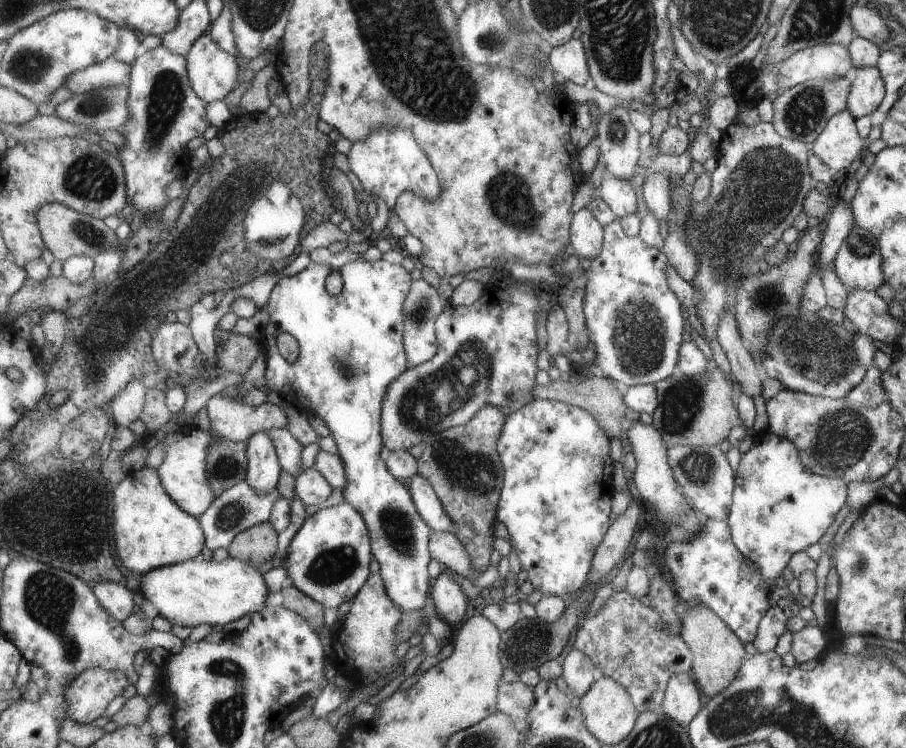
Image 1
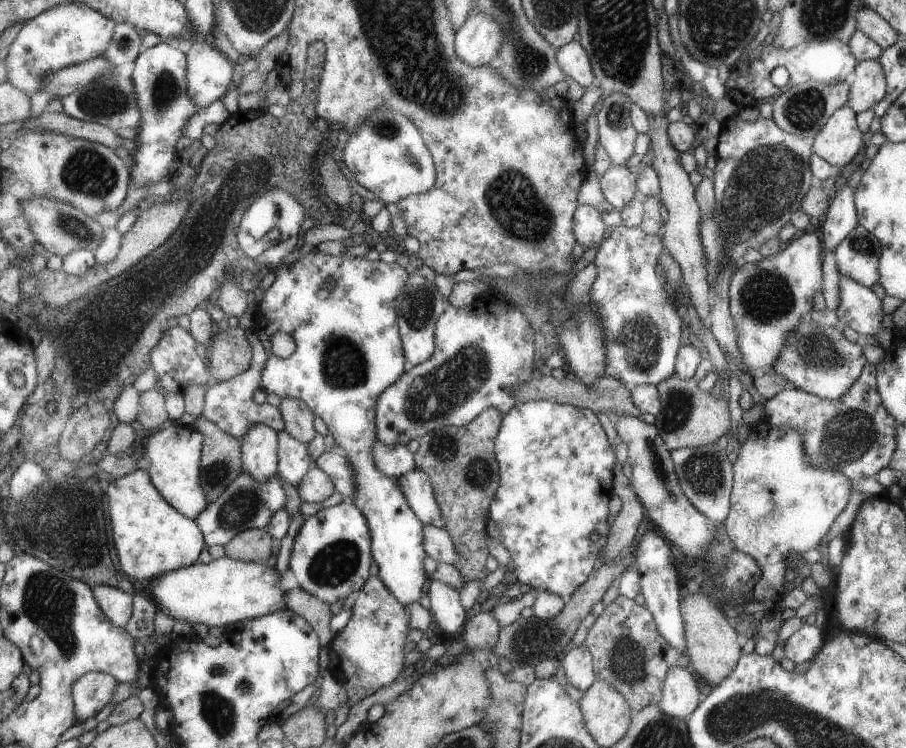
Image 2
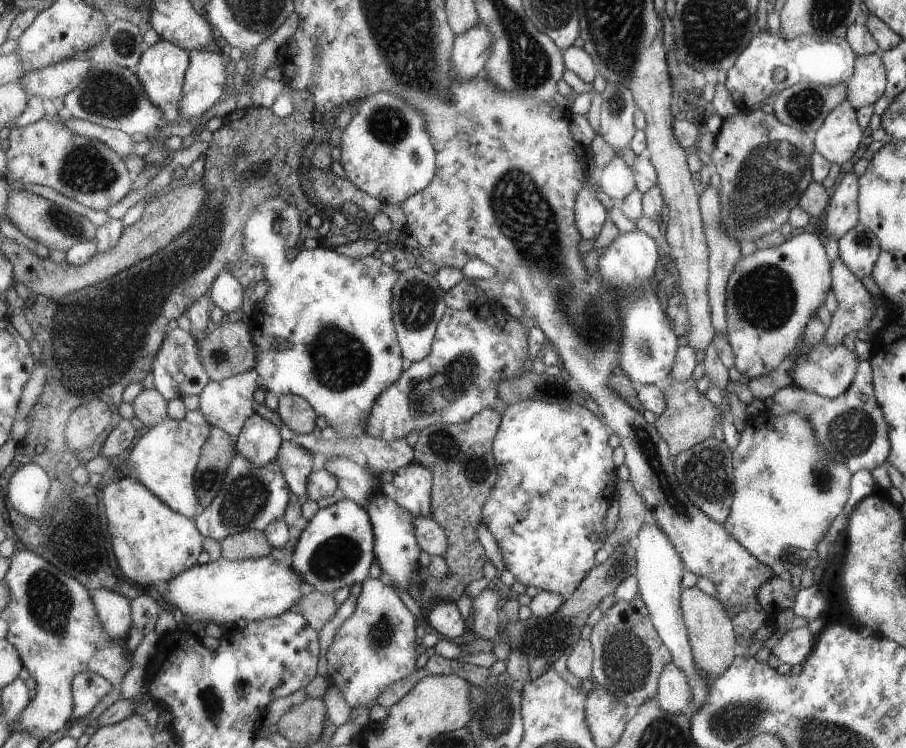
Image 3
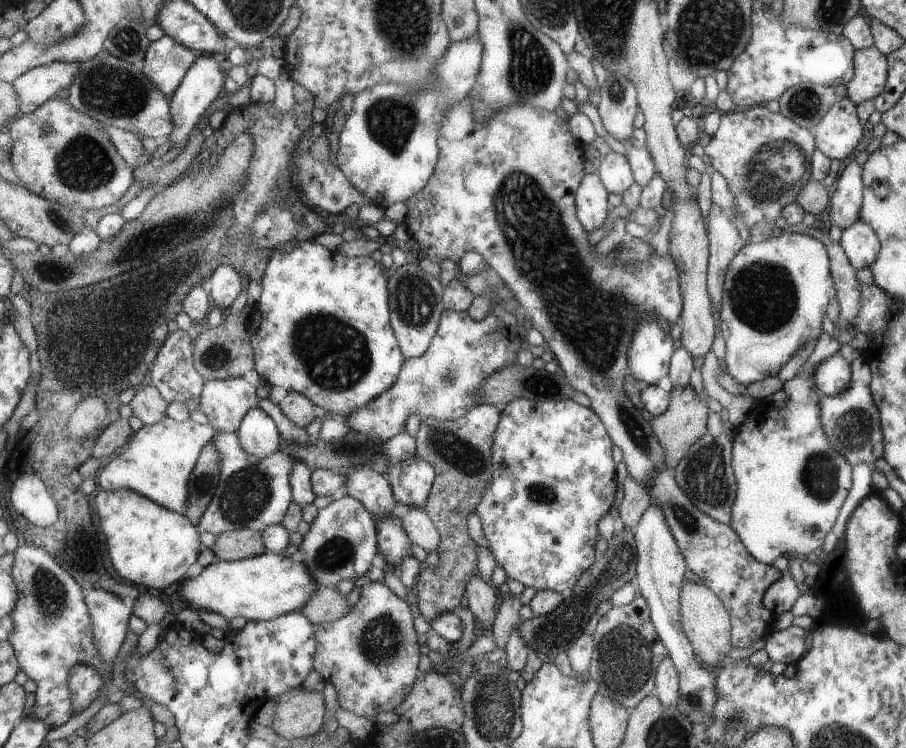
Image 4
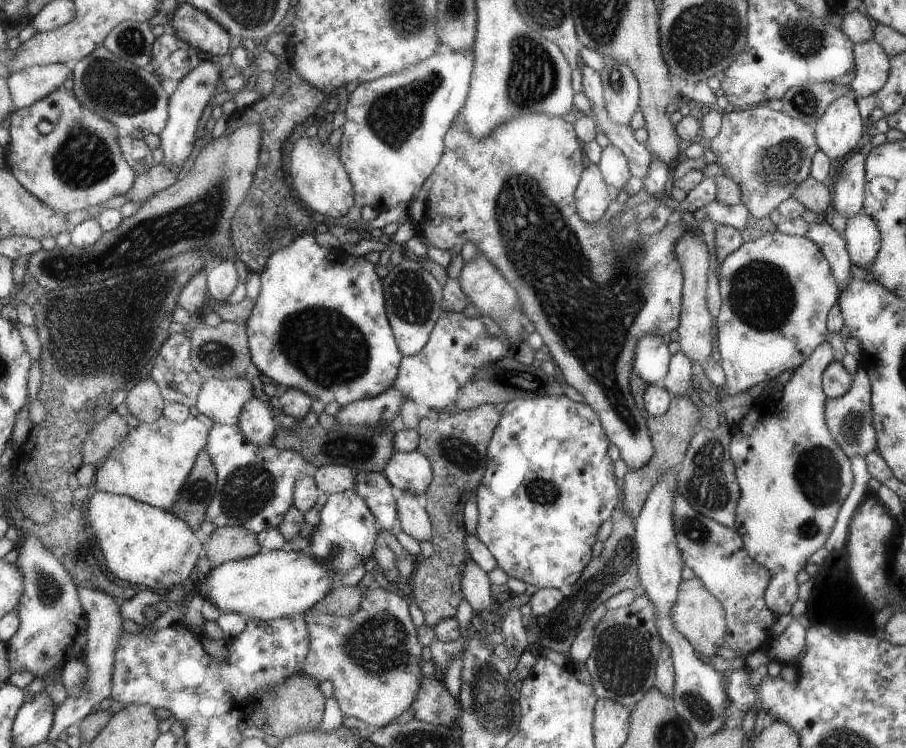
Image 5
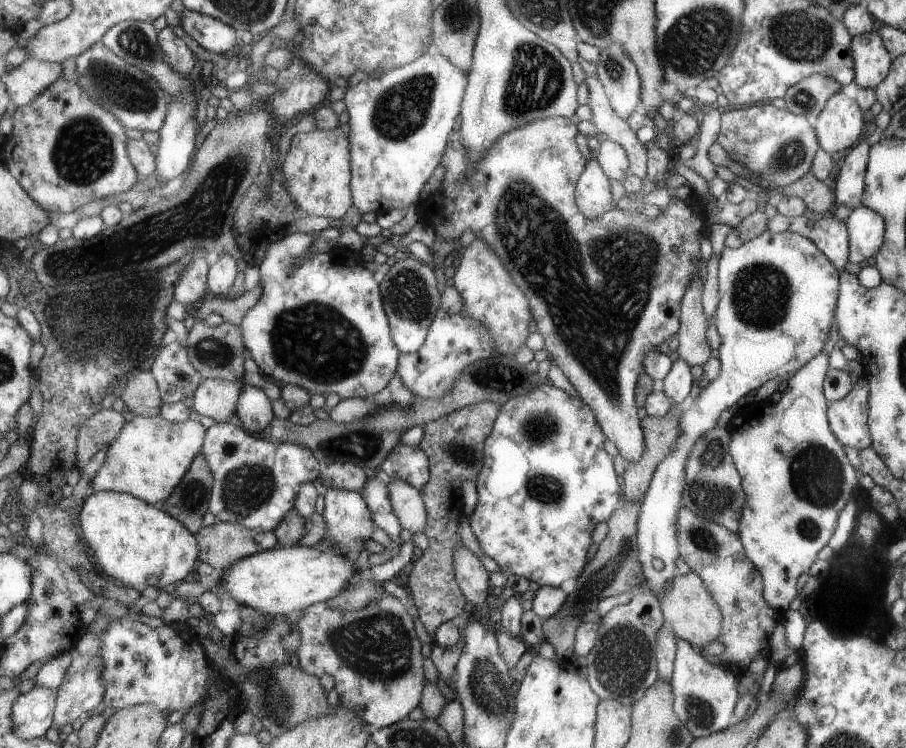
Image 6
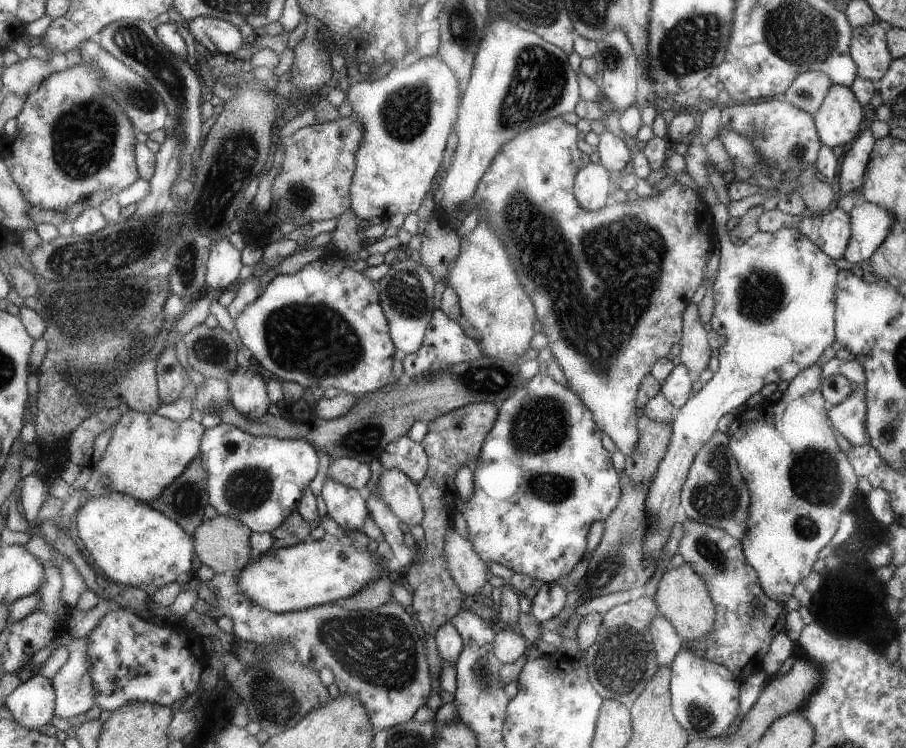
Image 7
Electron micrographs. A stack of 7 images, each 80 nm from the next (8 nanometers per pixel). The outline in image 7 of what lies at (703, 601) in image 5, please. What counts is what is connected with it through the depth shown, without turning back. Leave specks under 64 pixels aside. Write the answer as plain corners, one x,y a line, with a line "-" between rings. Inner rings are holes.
687,563
678,568
667,566
658,582
653,600
658,606
659,614
671,623
684,644
690,640
701,640
713,630
716,609
707,584

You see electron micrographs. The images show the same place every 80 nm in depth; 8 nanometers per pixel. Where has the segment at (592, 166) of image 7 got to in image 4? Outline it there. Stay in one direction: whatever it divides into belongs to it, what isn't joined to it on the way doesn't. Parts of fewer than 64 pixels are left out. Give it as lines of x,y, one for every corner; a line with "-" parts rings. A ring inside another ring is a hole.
585,173
576,192
576,217
587,234
600,228
609,215
607,195
598,173

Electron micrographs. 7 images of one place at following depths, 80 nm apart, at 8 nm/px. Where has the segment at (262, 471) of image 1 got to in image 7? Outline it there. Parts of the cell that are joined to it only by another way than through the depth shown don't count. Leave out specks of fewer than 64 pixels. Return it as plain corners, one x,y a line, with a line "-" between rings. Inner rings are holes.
238,368
229,381
232,392
232,402
242,415
251,420
260,421
269,415
269,408
275,402
267,394
267,380
256,372

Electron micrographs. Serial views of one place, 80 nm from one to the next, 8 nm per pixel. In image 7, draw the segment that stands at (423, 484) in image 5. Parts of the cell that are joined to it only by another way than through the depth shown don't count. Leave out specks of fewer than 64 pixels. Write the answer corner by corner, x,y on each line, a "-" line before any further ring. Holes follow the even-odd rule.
408,434
384,448
380,463
385,469
397,469
417,484
424,480
429,470
430,458
423,443
415,442

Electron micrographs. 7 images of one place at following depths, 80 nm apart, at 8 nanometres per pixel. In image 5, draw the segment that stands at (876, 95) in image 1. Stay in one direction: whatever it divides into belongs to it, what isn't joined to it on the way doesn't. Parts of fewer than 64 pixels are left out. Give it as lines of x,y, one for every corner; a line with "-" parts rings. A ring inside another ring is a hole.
874,40
855,43
852,46
856,74
847,85
853,97
875,94
887,80
888,55

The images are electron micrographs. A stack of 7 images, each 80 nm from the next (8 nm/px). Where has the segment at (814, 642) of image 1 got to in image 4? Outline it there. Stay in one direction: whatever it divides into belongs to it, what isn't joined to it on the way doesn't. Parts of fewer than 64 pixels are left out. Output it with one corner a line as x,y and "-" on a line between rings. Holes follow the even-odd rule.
790,625
781,631
772,631
765,638
765,652
769,659
783,664
796,664
805,650
806,630

